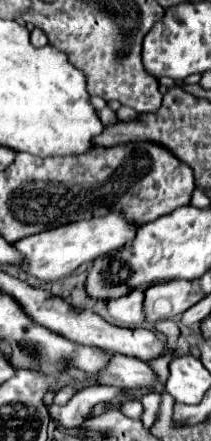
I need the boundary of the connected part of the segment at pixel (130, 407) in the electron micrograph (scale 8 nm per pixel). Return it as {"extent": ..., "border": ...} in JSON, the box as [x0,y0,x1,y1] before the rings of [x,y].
{"extent":[122,401,144,419],"border":[[[129,401],[122,405],[122,413],[133,419],[140,419],[144,411],[141,402]]]}

